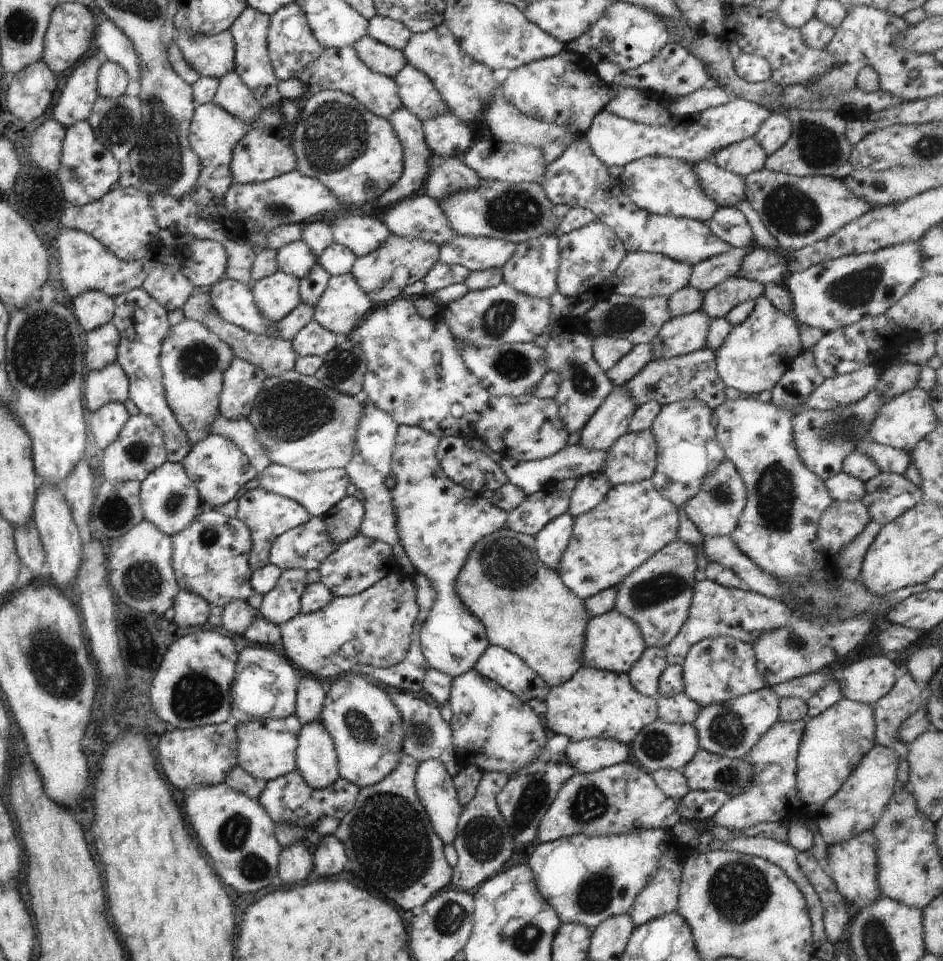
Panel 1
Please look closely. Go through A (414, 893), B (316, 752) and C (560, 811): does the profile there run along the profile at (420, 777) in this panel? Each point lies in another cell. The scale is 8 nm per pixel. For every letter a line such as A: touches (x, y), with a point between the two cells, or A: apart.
A: touches (424, 808)
B: apart
C: apart

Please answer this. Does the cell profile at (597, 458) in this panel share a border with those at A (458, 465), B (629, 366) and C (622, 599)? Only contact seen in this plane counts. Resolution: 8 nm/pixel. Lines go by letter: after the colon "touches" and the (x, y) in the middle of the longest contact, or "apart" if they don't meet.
A: touches (503, 472)
B: apart
C: apart

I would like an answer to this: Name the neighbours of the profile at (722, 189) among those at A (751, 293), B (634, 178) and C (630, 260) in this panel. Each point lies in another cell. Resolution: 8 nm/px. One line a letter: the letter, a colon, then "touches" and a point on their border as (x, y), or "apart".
A: apart
B: touches (699, 185)
C: apart

